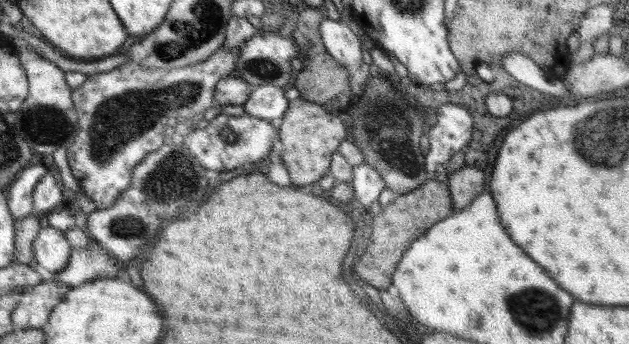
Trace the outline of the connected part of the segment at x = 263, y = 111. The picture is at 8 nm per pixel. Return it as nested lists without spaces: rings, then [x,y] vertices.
[[[266,84],[256,87],[243,103],[244,113],[265,120],[282,117],[289,106],[283,87]]]

